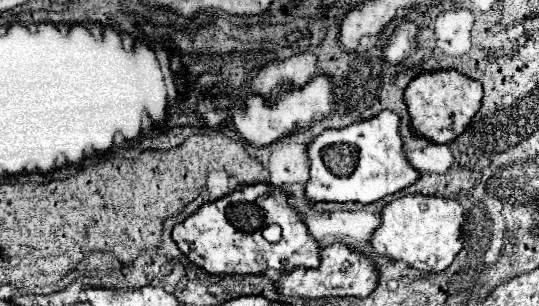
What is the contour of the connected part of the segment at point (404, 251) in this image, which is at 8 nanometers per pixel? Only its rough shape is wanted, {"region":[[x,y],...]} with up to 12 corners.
{"region":[[408,194],[380,214],[370,246],[420,272],[462,248],[456,200]]}

